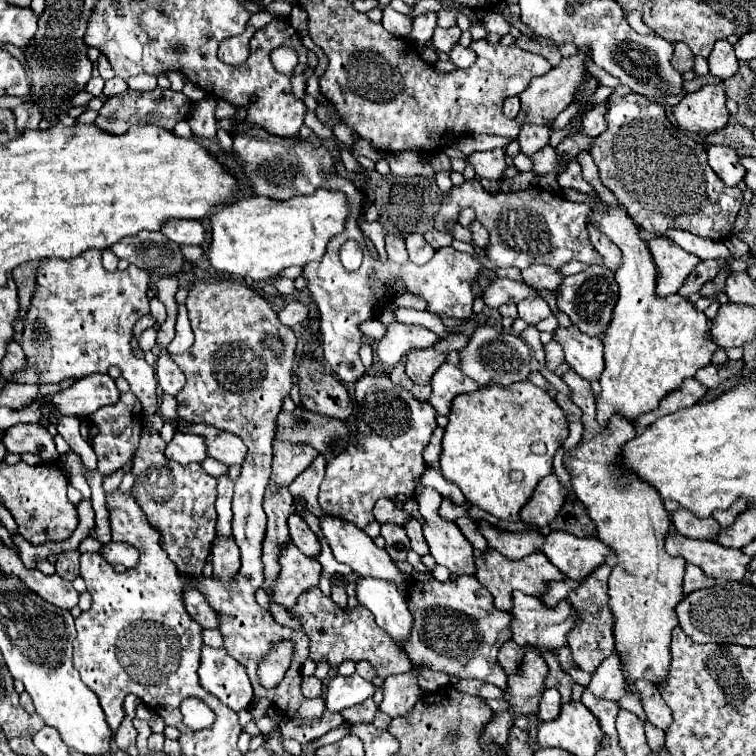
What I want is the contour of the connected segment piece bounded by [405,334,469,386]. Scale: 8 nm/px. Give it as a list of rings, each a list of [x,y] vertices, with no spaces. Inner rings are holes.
[[[453,334],[453,336],[437,342],[437,346],[433,346],[433,350],[413,350],[413,354],[407,354],[407,362],[405,362],[407,376],[415,384],[421,384],[421,386],[429,384],[431,376],[445,362],[447,354],[451,350],[463,350],[467,346],[467,342],[469,342],[469,338],[465,334]]]

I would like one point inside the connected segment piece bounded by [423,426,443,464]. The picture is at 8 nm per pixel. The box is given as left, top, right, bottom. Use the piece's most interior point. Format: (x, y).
(433, 451)

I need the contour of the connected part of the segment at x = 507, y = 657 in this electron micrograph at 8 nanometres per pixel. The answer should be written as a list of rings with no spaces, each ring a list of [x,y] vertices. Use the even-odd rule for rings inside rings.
[[[507,640],[501,648],[499,648],[499,664],[501,668],[507,672],[507,674],[515,674],[517,672],[517,664],[521,664],[523,660],[523,654],[525,654],[525,648],[517,646],[513,640]]]

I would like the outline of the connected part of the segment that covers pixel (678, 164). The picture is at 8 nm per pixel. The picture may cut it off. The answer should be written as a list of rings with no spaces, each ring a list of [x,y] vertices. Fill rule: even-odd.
[[[633,92],[621,98],[611,94],[607,100],[605,120],[607,120],[607,130],[593,140],[589,152],[599,168],[599,178],[603,186],[607,186],[615,194],[615,198],[625,206],[629,216],[633,216],[633,220],[643,230],[651,234],[663,234],[669,228],[679,228],[711,240],[725,238],[731,234],[733,222],[743,204],[743,192],[737,186],[725,188],[725,184],[707,164],[707,154],[703,144],[697,142],[695,138],[689,138],[679,128],[673,130],[661,104],[651,102],[645,96]]]

